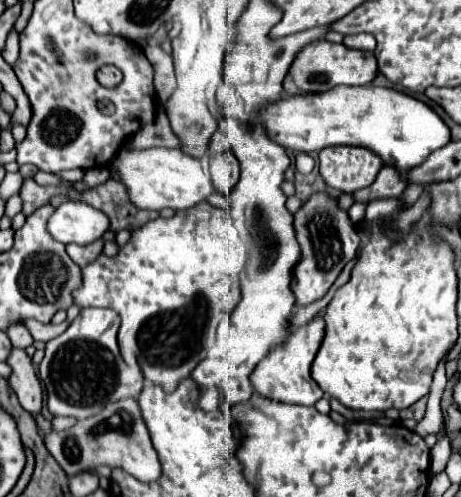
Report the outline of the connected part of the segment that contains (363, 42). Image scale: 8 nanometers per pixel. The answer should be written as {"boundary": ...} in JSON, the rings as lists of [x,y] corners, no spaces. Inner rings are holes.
{"boundary":[[[364,33],[364,35],[346,35],[344,41],[350,41],[350,47],[360,49],[360,51],[374,51],[374,47],[376,47],[376,39],[368,33]]]}

